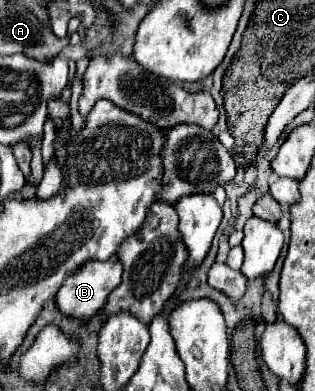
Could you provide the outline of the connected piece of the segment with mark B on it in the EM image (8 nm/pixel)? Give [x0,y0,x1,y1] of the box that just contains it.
[54,259,122,319]

